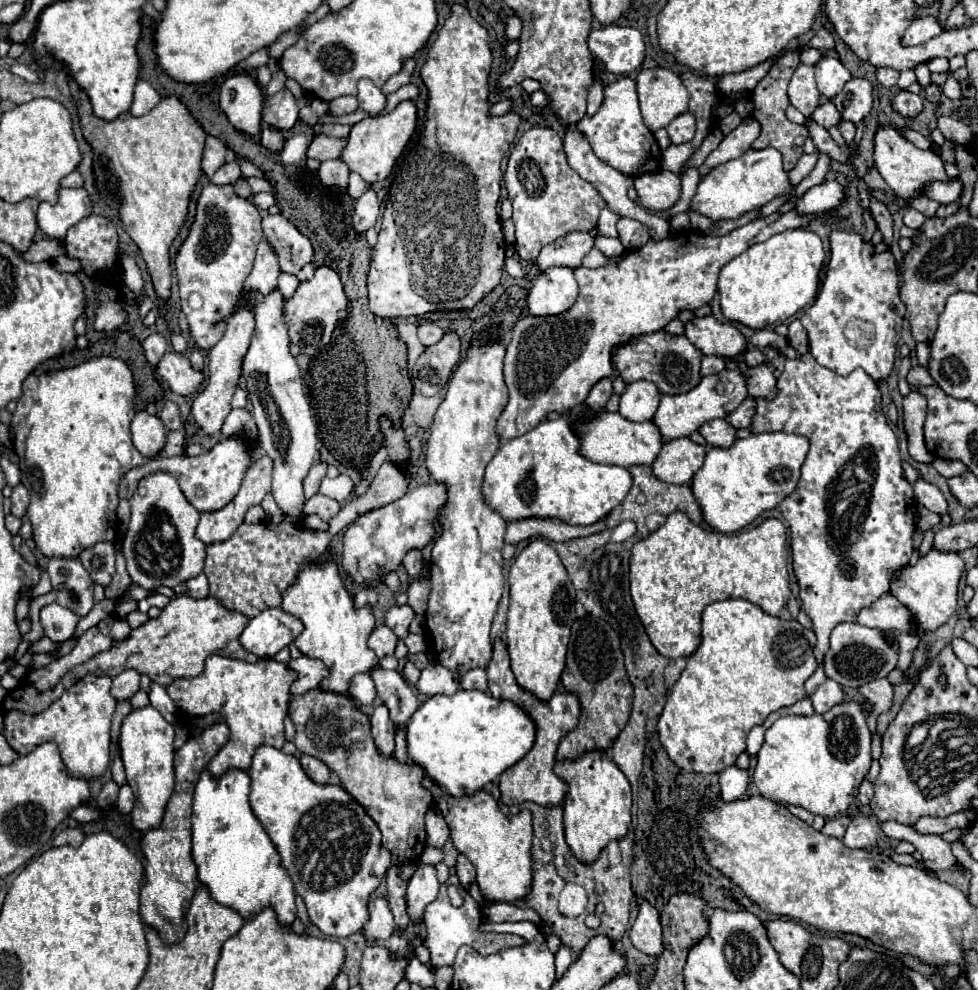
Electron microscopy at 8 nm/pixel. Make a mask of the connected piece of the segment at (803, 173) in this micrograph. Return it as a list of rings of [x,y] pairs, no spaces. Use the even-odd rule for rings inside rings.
[[[814,152],[814,154],[804,154],[804,156],[798,160],[796,168],[788,174],[792,186],[798,186],[798,184],[814,170],[814,166],[816,166],[816,162],[818,162],[818,156],[820,156],[820,154]]]

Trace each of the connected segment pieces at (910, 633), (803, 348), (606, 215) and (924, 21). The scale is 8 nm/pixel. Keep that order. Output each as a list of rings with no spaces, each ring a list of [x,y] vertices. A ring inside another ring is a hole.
[[[884,594],[872,606],[862,608],[858,614],[858,622],[870,628],[878,628],[882,632],[892,630],[900,642],[898,670],[908,670],[912,654],[920,644],[922,636],[920,636],[920,624],[916,624],[916,616],[912,616],[912,612],[904,608],[904,604],[896,600],[896,596]]]
[[[798,318],[790,322],[786,338],[788,338],[788,344],[792,348],[796,348],[800,354],[808,352],[808,334],[806,334],[806,330],[804,330],[804,326],[802,326],[802,322]]]
[[[602,210],[600,212],[600,220],[598,220],[598,234],[602,234],[602,236],[618,236],[618,232],[616,232],[616,222],[620,220],[620,216],[616,214],[616,212],[612,212],[612,210]]]
[[[916,18],[908,30],[902,36],[902,44],[904,46],[916,46],[916,44],[924,44],[926,40],[938,36],[942,32],[942,28],[938,26],[936,18]]]

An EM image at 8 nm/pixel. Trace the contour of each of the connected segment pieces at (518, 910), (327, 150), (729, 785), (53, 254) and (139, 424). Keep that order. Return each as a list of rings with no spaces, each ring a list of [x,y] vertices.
[[[496,902],[492,906],[486,906],[484,918],[488,922],[522,922],[522,920],[528,920],[536,926],[542,924],[542,918],[534,908],[530,908],[526,904],[508,904],[508,902]]]
[[[318,134],[308,148],[308,158],[316,158],[320,162],[340,158],[344,144],[348,144],[346,138],[332,138],[332,136],[326,136],[326,134]]]
[[[730,766],[724,772],[720,772],[720,798],[724,802],[738,800],[748,792],[748,788],[750,788],[750,778],[746,770]]]
[[[44,238],[44,240],[32,242],[32,246],[24,252],[24,260],[28,260],[28,262],[54,260],[54,258],[58,258],[62,254],[66,254],[66,248],[64,248],[64,242],[62,240]]]
[[[146,410],[136,412],[130,432],[132,432],[134,446],[138,448],[138,452],[142,456],[152,458],[166,444],[166,428],[164,428],[162,420],[158,416],[148,414]]]

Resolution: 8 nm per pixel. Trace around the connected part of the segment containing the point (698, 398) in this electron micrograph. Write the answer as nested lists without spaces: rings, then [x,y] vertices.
[[[724,370],[720,374],[712,374],[712,376],[704,376],[700,380],[700,384],[696,388],[692,388],[692,392],[686,394],[676,394],[676,396],[662,396],[660,408],[654,414],[652,422],[660,428],[664,442],[682,438],[682,436],[690,436],[694,430],[700,428],[700,424],[714,420],[714,418],[726,418],[728,412],[734,412],[744,400],[748,398],[748,376],[744,376],[744,372],[736,372],[736,370]]]

